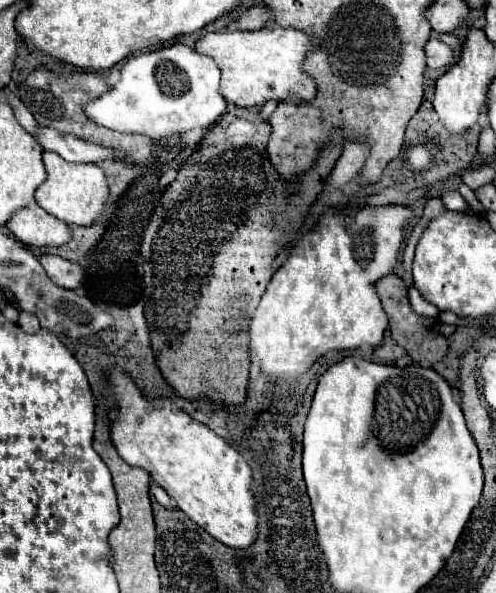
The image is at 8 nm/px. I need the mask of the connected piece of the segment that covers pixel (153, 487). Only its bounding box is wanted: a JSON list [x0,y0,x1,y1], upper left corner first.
[150,480,174,508]

